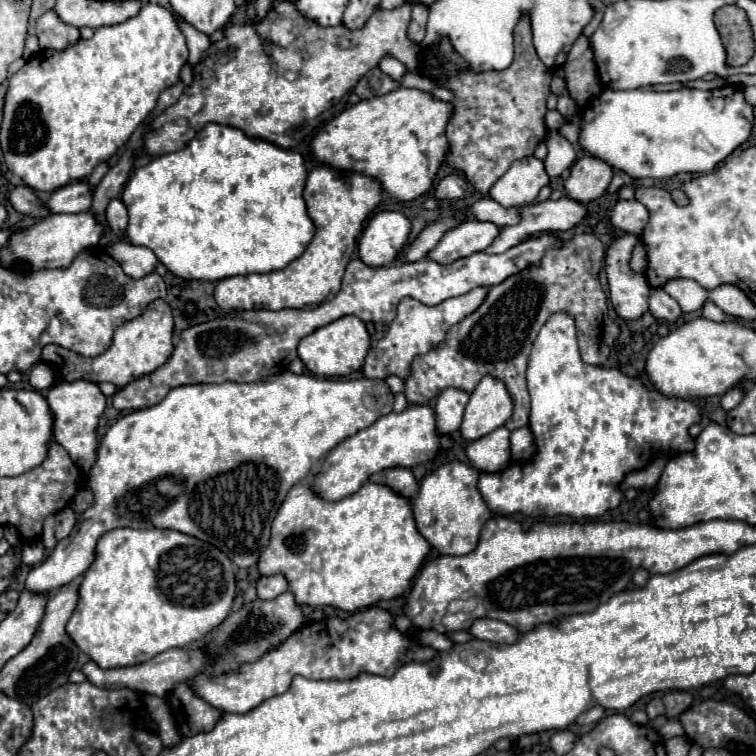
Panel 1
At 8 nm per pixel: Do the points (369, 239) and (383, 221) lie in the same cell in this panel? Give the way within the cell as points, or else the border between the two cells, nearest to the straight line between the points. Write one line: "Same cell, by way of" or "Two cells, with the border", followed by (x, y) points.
Same cell, by way of (369, 240), (374, 242), (378, 231)

